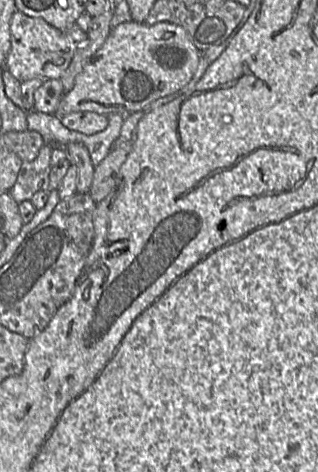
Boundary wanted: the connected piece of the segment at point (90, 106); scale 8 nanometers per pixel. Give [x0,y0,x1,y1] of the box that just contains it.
[54,20,200,117]

